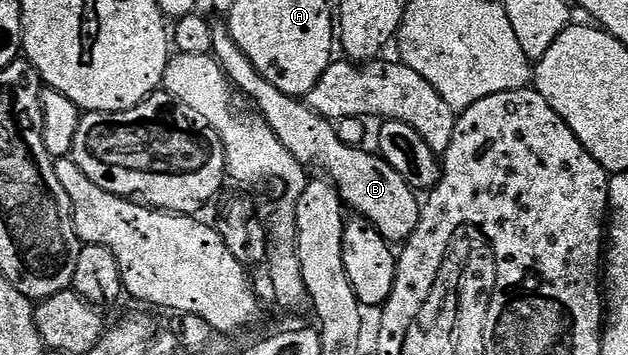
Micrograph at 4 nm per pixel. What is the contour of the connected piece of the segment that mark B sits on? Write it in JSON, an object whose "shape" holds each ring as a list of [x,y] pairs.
{"shape":[[[213,26],[214,45],[212,54],[216,56],[222,70],[228,75],[228,81],[237,92],[249,95],[256,102],[255,110],[270,125],[270,129],[298,157],[298,161],[305,165],[313,163],[321,167],[321,172],[326,173],[327,178],[340,191],[340,198],[349,208],[352,207],[361,219],[369,219],[382,233],[382,237],[389,244],[400,245],[407,241],[414,233],[414,229],[420,220],[421,200],[417,192],[404,180],[402,173],[394,169],[379,154],[364,151],[363,146],[351,147],[346,145],[338,137],[333,120],[323,119],[316,111],[311,111],[307,102],[299,98],[282,93],[282,89],[274,89],[258,69],[238,49],[234,37],[229,33],[227,26]]]}

